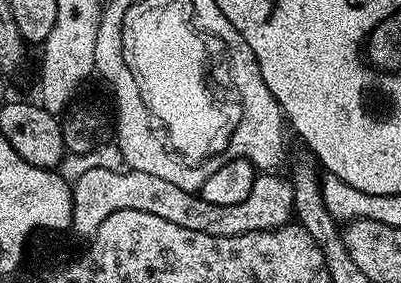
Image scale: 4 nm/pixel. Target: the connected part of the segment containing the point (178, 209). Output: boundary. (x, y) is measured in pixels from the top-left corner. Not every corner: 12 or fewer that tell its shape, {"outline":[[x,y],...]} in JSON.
{"outline":[[88,170],[71,184],[74,229],[92,238],[115,210],[234,236],[294,219],[293,185],[254,175],[235,206],[155,174]]}

